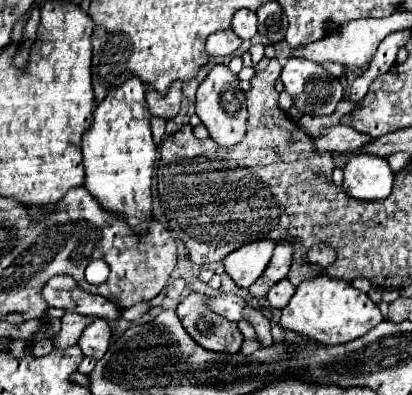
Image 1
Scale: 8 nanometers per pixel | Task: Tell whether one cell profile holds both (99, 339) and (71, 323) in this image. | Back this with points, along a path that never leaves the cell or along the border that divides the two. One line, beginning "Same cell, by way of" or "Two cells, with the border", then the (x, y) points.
Two cells, with the border (77, 344), (80, 334), (83, 332), (84, 326), (87, 326), (89, 325), (89, 323), (93, 323), (93, 321), (97, 321), (97, 319), (99, 319)

